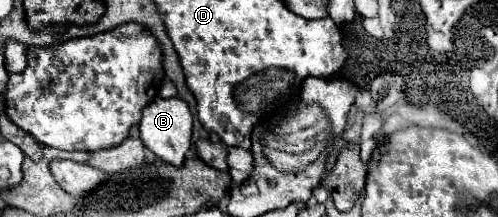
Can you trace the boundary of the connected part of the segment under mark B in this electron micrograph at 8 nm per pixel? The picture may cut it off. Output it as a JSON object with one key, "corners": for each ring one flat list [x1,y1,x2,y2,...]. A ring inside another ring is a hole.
{"corners":[[157,97,155,101,151,101,143,109,139,133,141,133,141,141,147,149,151,149,165,163,179,167,185,159,185,153,191,147,191,127,193,127,193,117,191,117,191,111,183,99,179,99,179,97,161,99,161,97]]}

